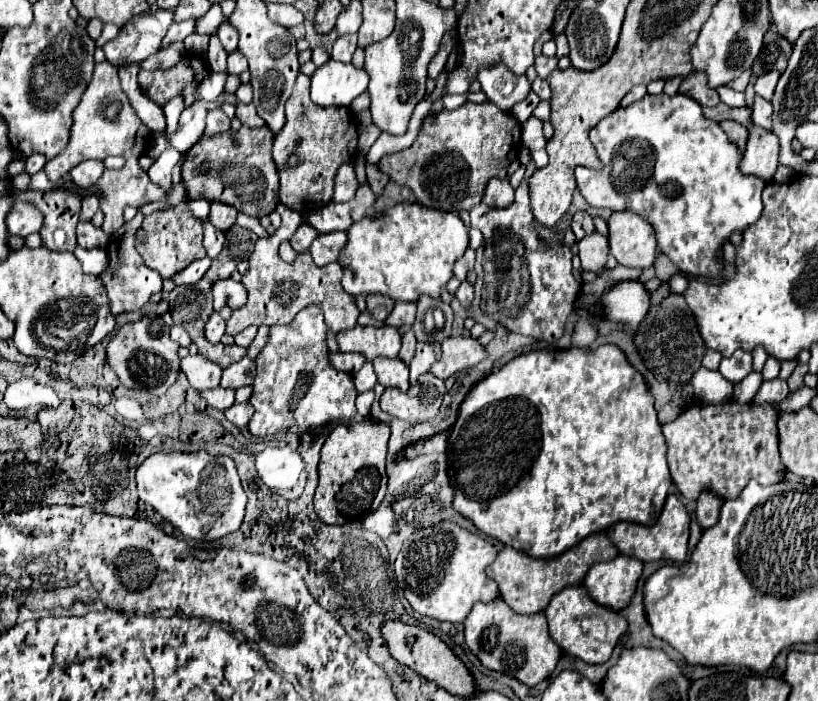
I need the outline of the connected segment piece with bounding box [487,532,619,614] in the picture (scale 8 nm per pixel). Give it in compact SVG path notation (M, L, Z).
M597 532L587 536L583 542L579 542L575 548L549 558L549 560L539 560L539 558L531 558L515 548L503 548L499 552L499 556L495 558L495 562L487 568L487 576L493 578L499 584L499 592L501 598L517 612L517 614L535 614L545 610L545 606L549 604L549 600L561 592L567 586L577 586L585 580L589 568L597 562L607 562L613 560L619 554L619 550L615 548L615 544L609 540L607 534Z

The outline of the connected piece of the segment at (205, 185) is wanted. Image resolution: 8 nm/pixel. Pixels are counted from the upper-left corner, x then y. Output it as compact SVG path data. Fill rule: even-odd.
M241 126L239 132L229 130L219 138L201 138L187 150L183 162L181 176L189 198L217 200L255 218L269 216L279 204L279 174L271 158L273 138L267 126Z

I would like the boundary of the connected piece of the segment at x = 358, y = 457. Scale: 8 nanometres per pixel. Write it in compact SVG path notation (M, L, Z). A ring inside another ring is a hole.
M375 420L365 422L349 422L339 424L331 430L327 442L321 450L319 460L319 486L313 498L315 512L325 524L339 524L343 518L339 518L339 510L335 510L335 498L339 498L339 490L359 474L359 470L379 470L379 474L385 474L385 452L387 452L387 440L389 430L385 424Z

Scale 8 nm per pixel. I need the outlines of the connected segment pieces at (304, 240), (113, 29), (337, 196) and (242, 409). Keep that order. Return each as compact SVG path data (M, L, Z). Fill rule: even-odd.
M301 224L289 242L291 242L293 250L295 250L297 254L301 254L301 252L309 250L309 246L313 244L315 238L317 238L317 230L311 228L311 226L307 226L307 224Z
M105 24L101 36L95 42L96 46L103 47L105 43L114 39L118 35L119 31L120 29L114 24Z
M341 166L337 178L335 178L335 192L333 202L349 202L355 196L357 190L357 176L353 166Z
M247 402L235 404L235 406L231 406L231 408L225 410L225 418L227 418L231 424L235 424L237 428L247 426L247 422L251 420L251 416L253 416L253 410L251 410L251 404L247 404Z

